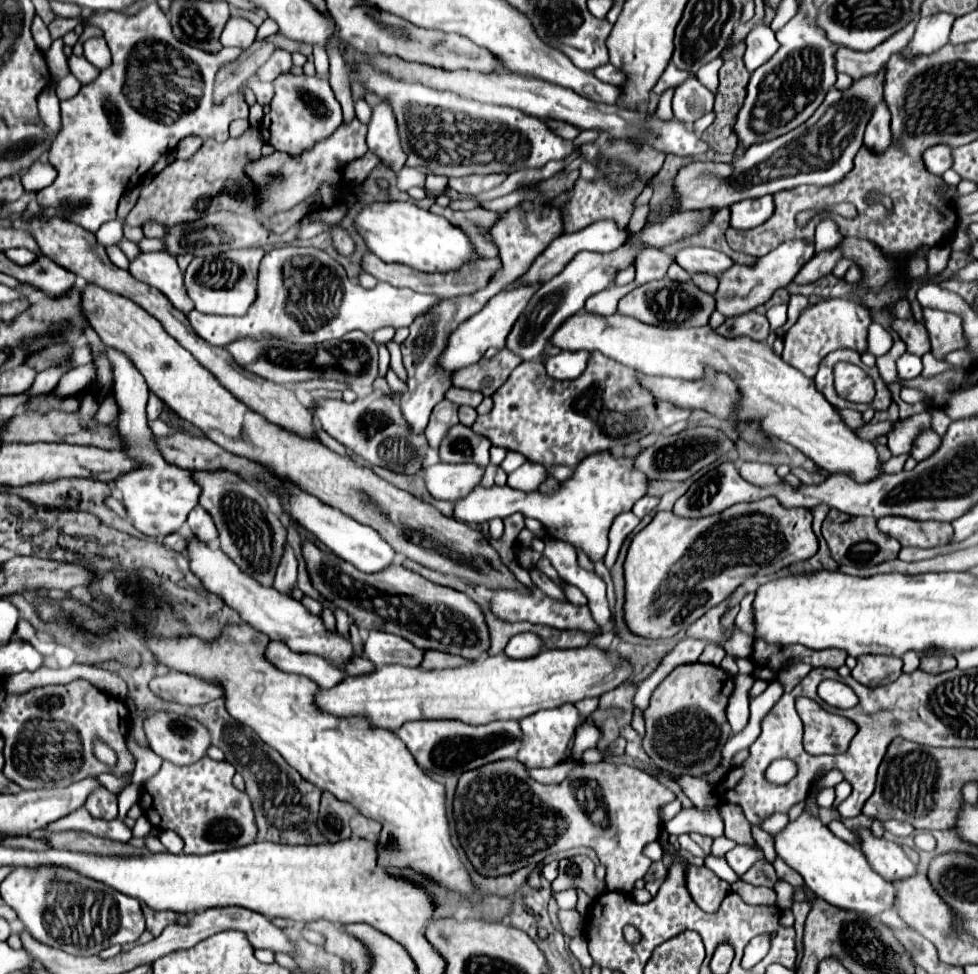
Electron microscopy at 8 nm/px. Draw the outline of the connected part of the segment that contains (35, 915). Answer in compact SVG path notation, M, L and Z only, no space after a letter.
M25 867L13 869L1 883L1 897L17 913L17 917L21 919L21 923L25 925L25 929L31 933L33 939L73 955L97 955L99 951L111 945L135 943L145 931L145 915L137 899L127 897L93 879L85 879L67 869L55 869L55 867L39 869L39 871L25 869Z

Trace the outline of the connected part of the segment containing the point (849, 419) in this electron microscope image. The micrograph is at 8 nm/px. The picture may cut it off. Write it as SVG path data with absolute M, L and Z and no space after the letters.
M843 409L843 411L839 411L841 413L841 417L845 417L845 423L849 425L849 427L863 427L863 425L867 425L865 423L865 419L863 419L863 415L859 413L859 411L849 411L849 409Z

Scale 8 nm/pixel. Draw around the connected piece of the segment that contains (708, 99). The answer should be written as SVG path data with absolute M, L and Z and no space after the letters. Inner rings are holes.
M695 77L687 79L683 85L675 89L673 97L673 113L679 121L691 125L701 115L713 111L715 93L709 91L703 83L699 83Z

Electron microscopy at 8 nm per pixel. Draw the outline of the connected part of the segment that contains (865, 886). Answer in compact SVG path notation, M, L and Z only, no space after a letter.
M805 811L797 821L791 821L775 835L775 851L805 879L805 885L817 897L835 907L879 917L883 911L895 909L897 905L897 889L871 869L865 855L857 847L835 837L819 819L809 817Z

